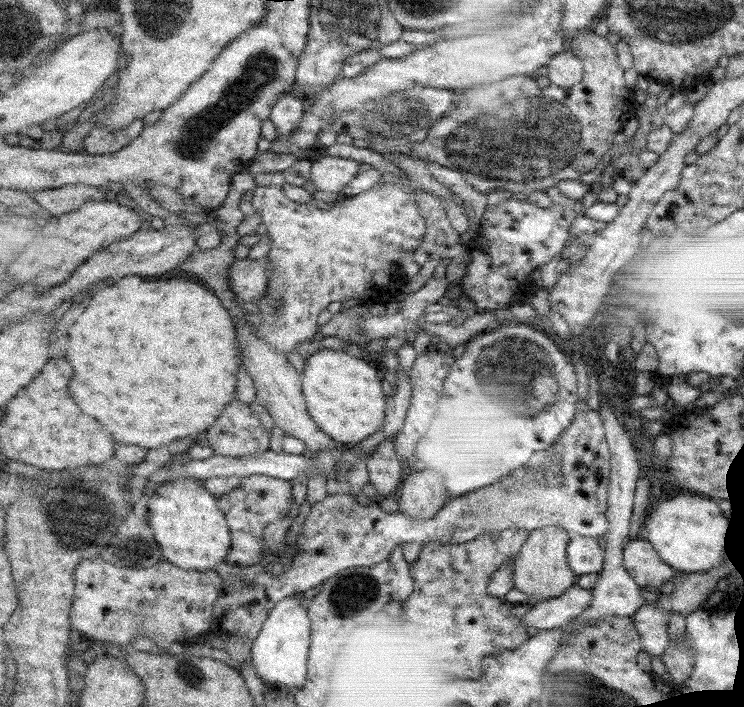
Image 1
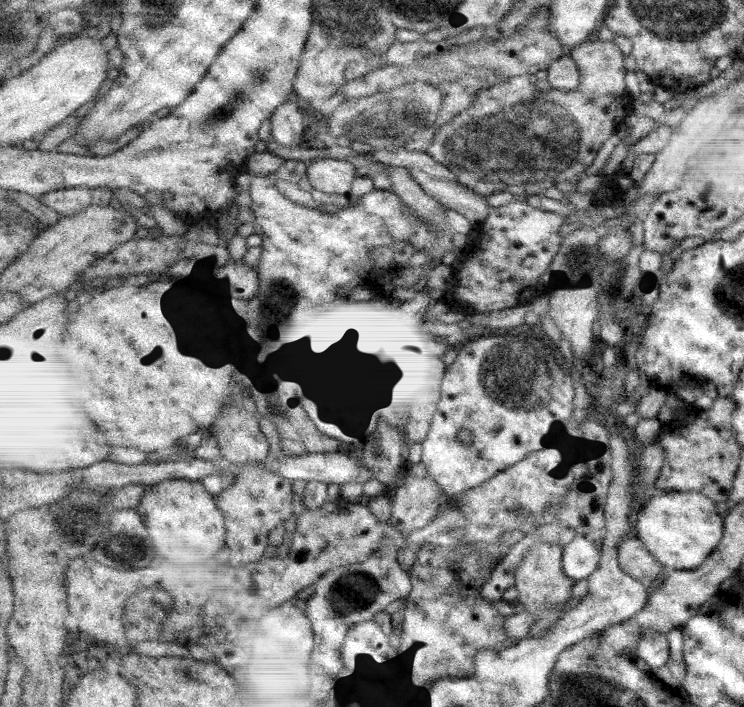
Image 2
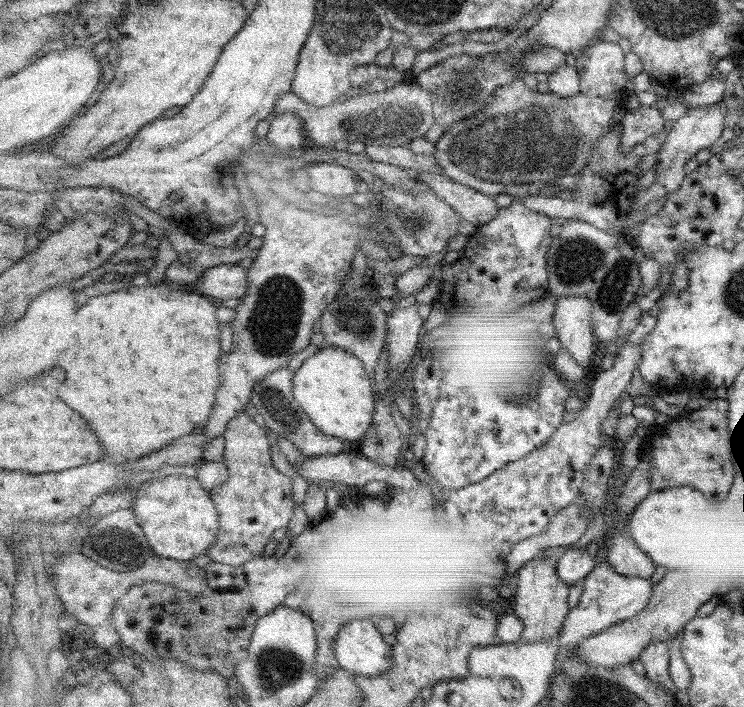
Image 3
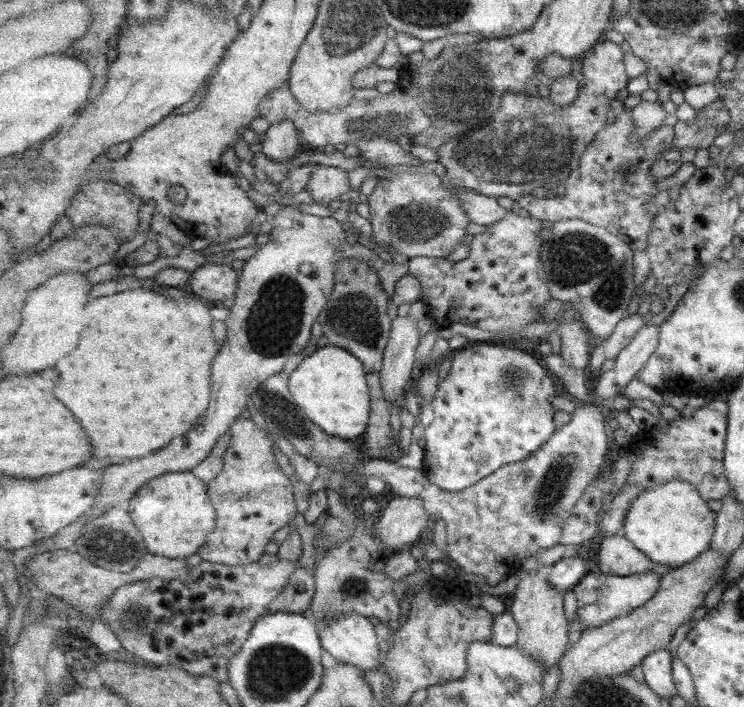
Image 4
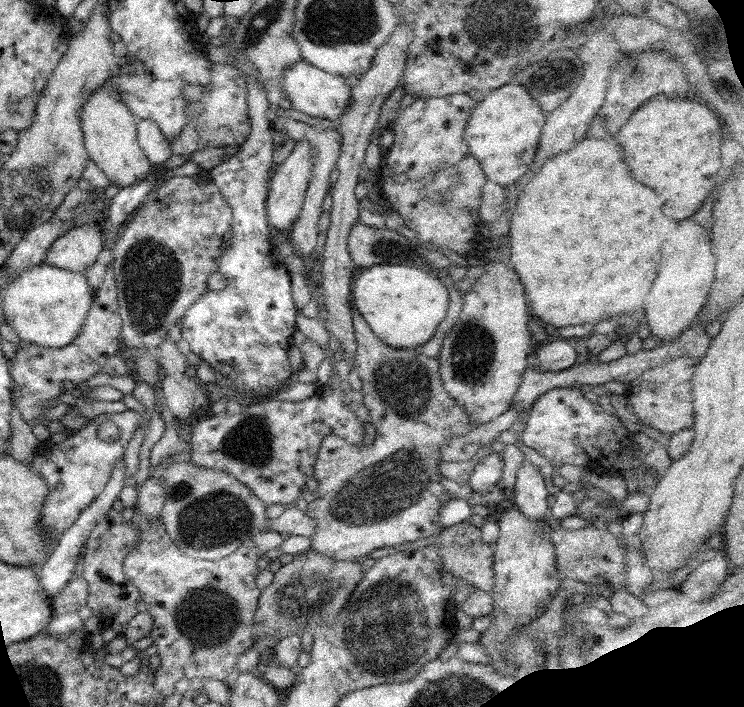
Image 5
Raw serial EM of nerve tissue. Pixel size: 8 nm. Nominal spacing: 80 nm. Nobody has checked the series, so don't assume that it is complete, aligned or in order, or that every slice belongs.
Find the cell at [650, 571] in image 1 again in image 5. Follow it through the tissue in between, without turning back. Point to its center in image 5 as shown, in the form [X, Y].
[76, 249]

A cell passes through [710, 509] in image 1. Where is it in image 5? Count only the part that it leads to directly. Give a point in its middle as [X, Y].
[46, 305]

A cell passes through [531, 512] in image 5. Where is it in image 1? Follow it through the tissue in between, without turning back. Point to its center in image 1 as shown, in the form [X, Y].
[287, 113]

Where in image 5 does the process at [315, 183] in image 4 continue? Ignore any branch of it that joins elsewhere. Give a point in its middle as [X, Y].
[483, 476]

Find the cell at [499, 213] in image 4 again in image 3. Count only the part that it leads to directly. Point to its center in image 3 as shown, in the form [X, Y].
[478, 209]

